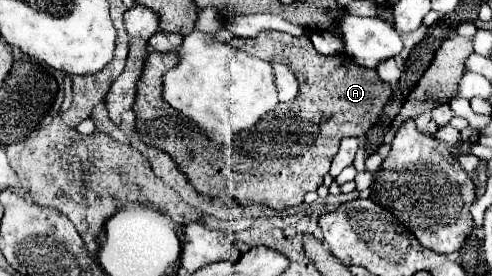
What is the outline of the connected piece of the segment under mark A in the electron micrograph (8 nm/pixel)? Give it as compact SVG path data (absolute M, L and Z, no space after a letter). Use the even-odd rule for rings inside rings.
M263 31L261 35L253 39L243 39L243 37L233 37L229 41L231 47L251 53L269 63L283 63L287 65L293 75L297 77L299 92L291 103L279 103L275 111L269 111L265 115L265 125L267 131L241 131L235 139L233 145L217 145L213 143L205 133L199 133L195 123L181 115L179 111L173 111L163 99L163 75L173 69L179 63L179 53L149 53L145 61L145 69L141 75L141 81L137 83L137 97L133 103L133 111L137 115L137 131L143 143L163 149L165 153L171 155L171 159L179 165L179 169L191 179L193 187L209 197L219 197L219 199L235 199L241 205L251 205L251 203L263 203L273 209L281 209L283 205L299 205L303 203L303 195L307 191L315 191L321 183L323 177L327 175L331 161L337 153L337 145L343 137L359 137L365 135L371 125L379 119L383 105L391 97L391 87L383 81L377 79L373 69L367 69L355 63L346 54L335 55L335 57L325 57L315 51L311 45L309 37L291 37L287 33L279 31Z

